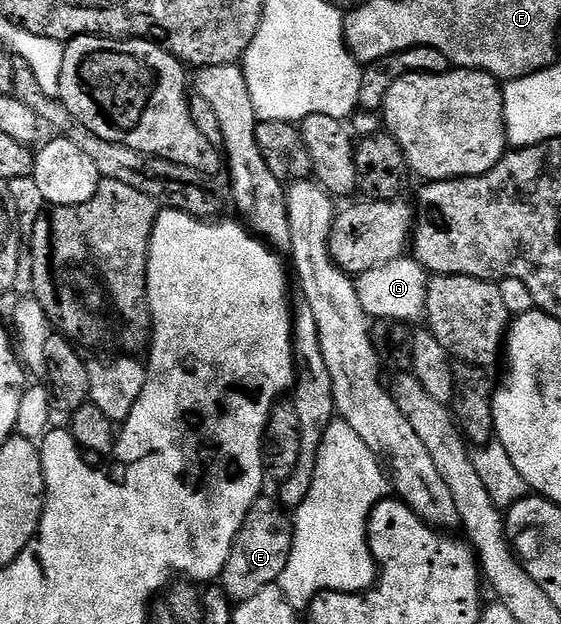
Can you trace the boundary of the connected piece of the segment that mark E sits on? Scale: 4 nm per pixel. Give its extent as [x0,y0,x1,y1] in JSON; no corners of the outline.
[221,496,295,603]

